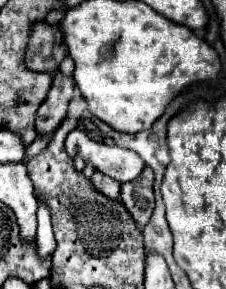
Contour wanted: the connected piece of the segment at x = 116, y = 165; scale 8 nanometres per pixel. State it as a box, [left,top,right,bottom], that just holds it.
[65,130,145,182]

